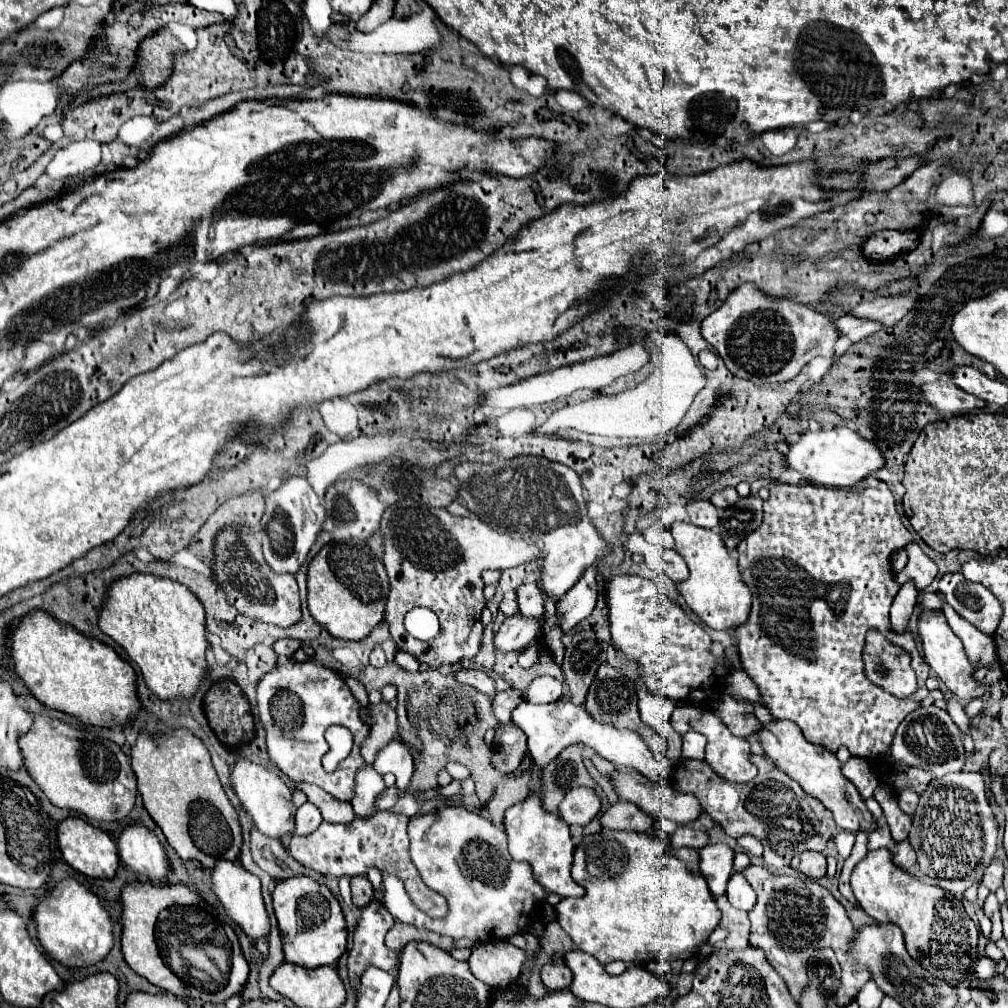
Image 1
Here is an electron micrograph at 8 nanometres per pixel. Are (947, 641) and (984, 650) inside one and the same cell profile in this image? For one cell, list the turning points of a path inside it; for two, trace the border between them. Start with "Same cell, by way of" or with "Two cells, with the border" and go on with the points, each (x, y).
Two cells, with the border (942, 609), (947, 617), (949, 626), (961, 638), (967, 658), (976, 671)

